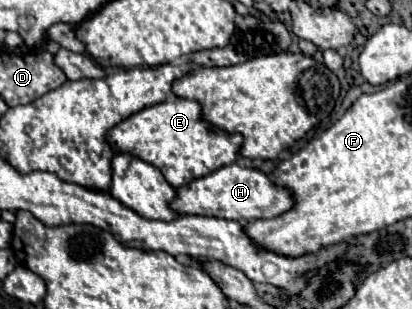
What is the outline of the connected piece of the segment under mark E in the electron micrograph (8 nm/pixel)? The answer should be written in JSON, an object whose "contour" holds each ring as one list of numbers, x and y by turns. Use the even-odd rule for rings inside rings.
{"contour":[[177,98,173,102,161,102,149,106,115,128,109,130,109,144,119,152,129,152,143,162,153,164,161,170,165,180,179,188,185,182,203,178,221,166,235,164,241,156,241,134,227,134,223,130,213,130,201,116,201,104,197,100]]}

